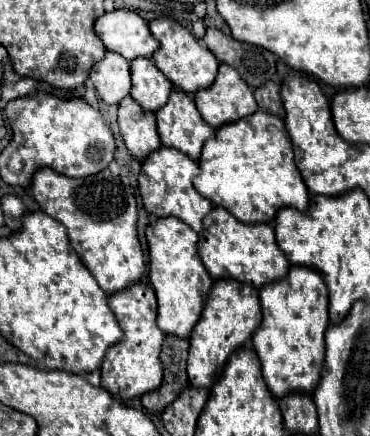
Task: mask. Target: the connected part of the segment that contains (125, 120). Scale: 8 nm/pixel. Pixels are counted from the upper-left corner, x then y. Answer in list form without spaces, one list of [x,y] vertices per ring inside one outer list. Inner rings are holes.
[[[125,96],[119,104],[119,128],[129,152],[135,158],[143,160],[153,150],[161,148],[155,114],[143,110],[131,96]]]

